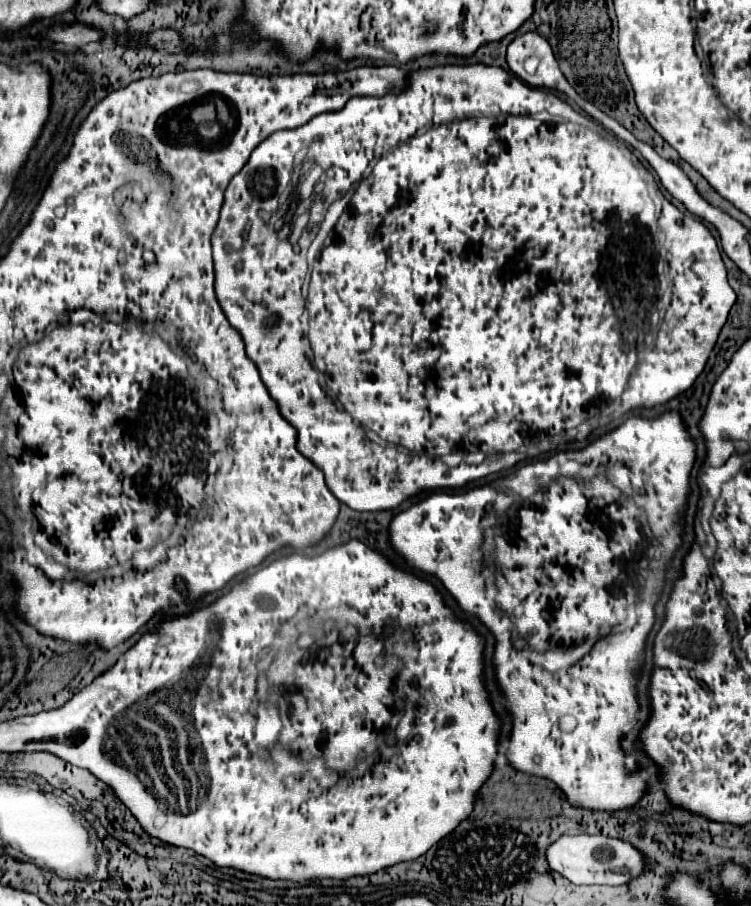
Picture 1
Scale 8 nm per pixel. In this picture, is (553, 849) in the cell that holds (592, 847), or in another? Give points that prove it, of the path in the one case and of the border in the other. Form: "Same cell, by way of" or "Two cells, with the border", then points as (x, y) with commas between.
Same cell, by way of (573, 846)

